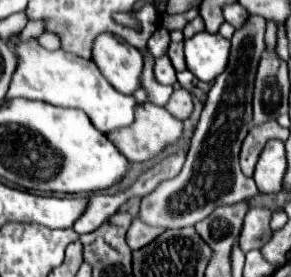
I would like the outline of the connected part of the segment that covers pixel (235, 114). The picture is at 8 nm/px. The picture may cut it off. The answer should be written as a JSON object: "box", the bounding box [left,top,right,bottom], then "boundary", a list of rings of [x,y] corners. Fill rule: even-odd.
{"box":[140,16,266,228],"boundary":[[[248,16],[248,20],[238,28],[232,36],[232,50],[226,70],[216,78],[212,84],[200,122],[192,136],[192,146],[186,156],[182,172],[162,182],[152,194],[142,198],[140,218],[152,226],[162,228],[184,228],[194,226],[204,220],[214,208],[222,204],[236,204],[254,194],[258,188],[252,178],[246,178],[238,166],[240,146],[250,130],[252,120],[252,92],[254,92],[254,78],[260,56],[264,52],[264,32],[266,32],[266,18],[262,16]]]}

